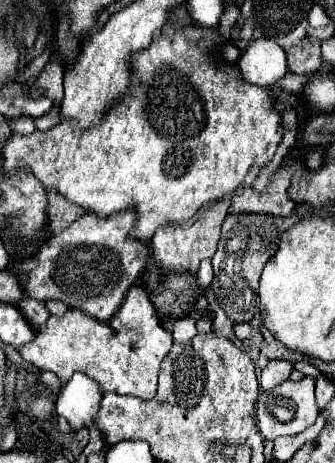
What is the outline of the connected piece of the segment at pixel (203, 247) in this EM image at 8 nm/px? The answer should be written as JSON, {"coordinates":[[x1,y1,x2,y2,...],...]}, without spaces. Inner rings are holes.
{"coordinates":[[229,200,215,204,215,208,207,208,195,222,189,224,167,224,157,228,153,240,151,240,151,250,153,250,153,260,163,268,163,270,187,270,187,272,197,272,199,262,203,258,213,258,221,234,221,224,227,216]]}

